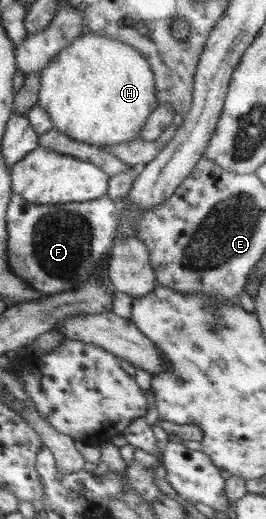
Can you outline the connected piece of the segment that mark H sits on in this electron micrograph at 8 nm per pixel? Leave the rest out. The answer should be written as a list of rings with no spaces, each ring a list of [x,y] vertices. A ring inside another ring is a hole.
[[[86,32],[67,45],[57,57],[41,72],[39,105],[54,121],[54,127],[78,141],[106,147],[120,142],[138,139],[138,130],[146,118],[157,107],[153,84],[153,73],[149,64],[128,44],[107,39],[96,33]]]

